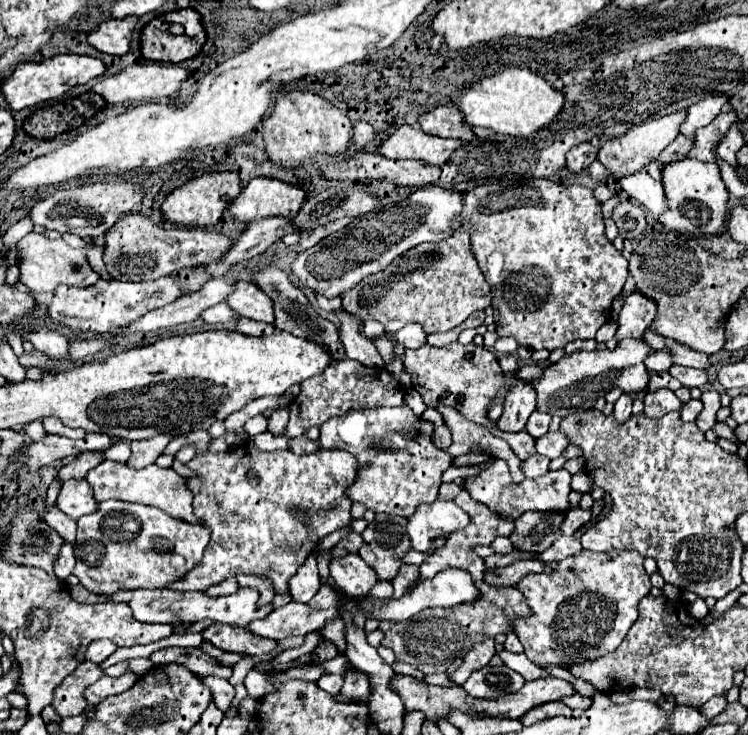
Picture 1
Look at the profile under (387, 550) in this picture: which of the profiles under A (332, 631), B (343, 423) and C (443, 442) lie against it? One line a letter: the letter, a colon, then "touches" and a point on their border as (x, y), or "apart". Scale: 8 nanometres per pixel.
A: apart
B: touches (392, 514)
C: apart

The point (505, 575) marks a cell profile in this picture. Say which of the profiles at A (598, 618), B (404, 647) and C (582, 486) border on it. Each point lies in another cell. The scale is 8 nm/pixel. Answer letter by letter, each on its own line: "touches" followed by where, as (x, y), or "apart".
A: touches (535, 573)
B: touches (499, 589)
C: apart

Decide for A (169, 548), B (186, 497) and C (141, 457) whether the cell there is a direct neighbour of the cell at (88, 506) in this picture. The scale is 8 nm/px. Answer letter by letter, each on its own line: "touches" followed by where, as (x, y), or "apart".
A: touches (88, 513)
B: touches (92, 491)
C: apart

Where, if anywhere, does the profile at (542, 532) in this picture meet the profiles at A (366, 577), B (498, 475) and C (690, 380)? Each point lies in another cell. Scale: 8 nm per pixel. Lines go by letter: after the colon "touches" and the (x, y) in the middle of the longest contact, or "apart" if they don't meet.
A: apart
B: touches (541, 510)
C: apart

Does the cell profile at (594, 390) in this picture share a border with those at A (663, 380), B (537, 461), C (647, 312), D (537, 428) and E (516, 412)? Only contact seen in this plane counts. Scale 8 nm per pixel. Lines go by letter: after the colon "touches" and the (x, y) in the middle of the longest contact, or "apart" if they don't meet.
A: touches (649, 379)
B: apart
C: touches (630, 337)
D: touches (544, 412)
E: touches (536, 394)

